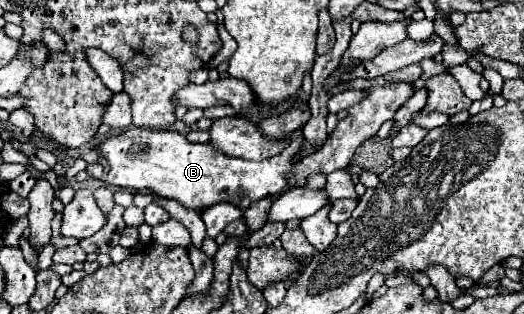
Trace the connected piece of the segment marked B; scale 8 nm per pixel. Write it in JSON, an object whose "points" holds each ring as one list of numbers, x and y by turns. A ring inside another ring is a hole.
{"points":[[130,127,118,135,108,135,104,141,94,147,108,161,108,169,102,173,102,181,112,187,122,189,150,189,158,195,172,197,180,201,188,209,210,207,222,201,238,205,242,211,268,195,278,195,284,187,284,175,294,165,294,155,302,147,302,131,294,131,290,135,288,147,270,159,264,161,248,161,240,157,228,157,220,153,220,149,212,149,210,145,190,143,186,135,172,129,138,129]]}

